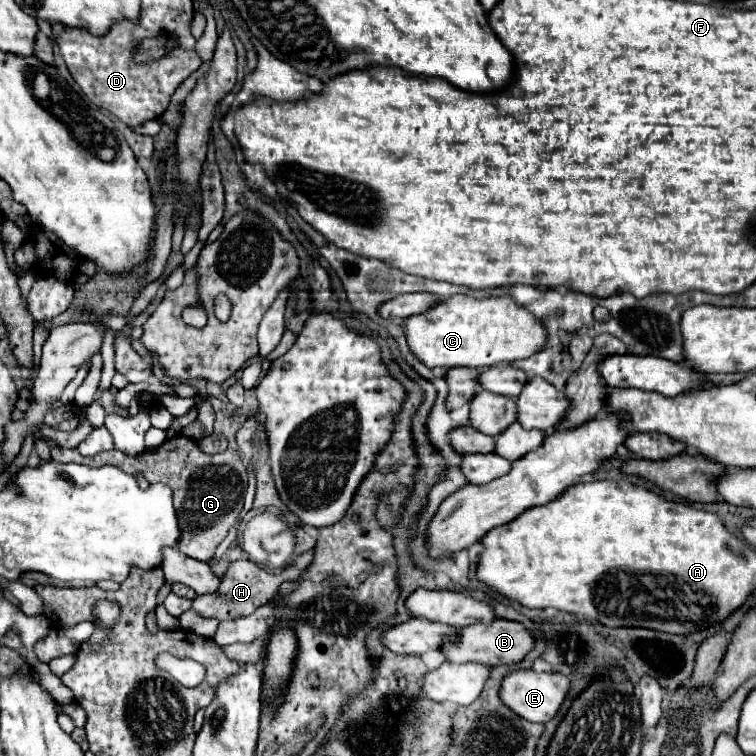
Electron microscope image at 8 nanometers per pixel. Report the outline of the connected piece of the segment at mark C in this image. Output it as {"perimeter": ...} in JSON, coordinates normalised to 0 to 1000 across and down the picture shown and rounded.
{"perimeter":[[[599,390],[567,411],[541,419],[533,433],[544,464],[570,488],[644,488],[663,480],[679,480],[716,464],[724,451],[718,427],[676,393],[626,396],[620,390]]]}

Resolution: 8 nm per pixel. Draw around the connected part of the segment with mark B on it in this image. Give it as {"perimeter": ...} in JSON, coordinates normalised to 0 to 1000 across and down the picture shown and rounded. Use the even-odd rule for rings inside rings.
{"perimeter":[[[655,819],[647,827],[631,824],[631,827],[620,827],[612,829],[607,835],[604,851],[591,851],[586,856],[586,866],[591,866],[594,874],[599,877],[639,877],[639,880],[679,880],[679,877],[689,877],[708,856],[708,845],[702,840],[702,835],[684,824],[684,821],[671,821],[671,819]]]}

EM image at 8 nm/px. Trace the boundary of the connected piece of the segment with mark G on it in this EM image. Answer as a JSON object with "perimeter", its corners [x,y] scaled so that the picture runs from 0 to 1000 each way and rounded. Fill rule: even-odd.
{"perimeter":[[[231,575],[202,597],[189,597],[179,604],[163,602],[155,594],[128,599],[126,604],[110,604],[102,594],[67,594],[67,604],[81,612],[110,612],[115,618],[152,615],[171,628],[187,626],[200,639],[224,642],[229,647],[229,665],[239,697],[239,716],[234,726],[263,742],[276,742],[284,734],[287,721],[300,710],[316,676],[321,673],[327,623],[316,599],[311,594],[300,594],[287,602],[274,602],[255,581],[247,581],[245,575]]]}

